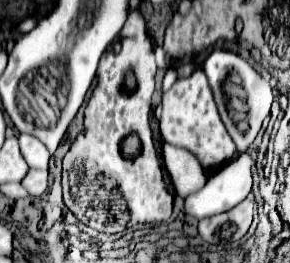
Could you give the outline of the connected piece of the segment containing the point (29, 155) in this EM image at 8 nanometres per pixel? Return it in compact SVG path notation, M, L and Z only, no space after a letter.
M19 134L19 146L21 146L21 154L23 154L25 162L29 164L29 168L47 170L51 154L41 140L37 140L31 134Z

